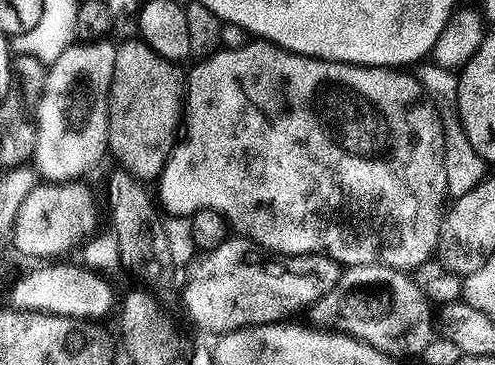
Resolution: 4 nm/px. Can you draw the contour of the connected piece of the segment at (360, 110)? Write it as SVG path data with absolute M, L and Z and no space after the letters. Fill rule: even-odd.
M253 39L253 40L251 40L251 42L250 42L250 43L248 43L248 45L246 45L246 46L245 46L245 47L237 47L237 48L236 48L236 49L225 49L225 48L220 48L220 49L219 49L219 50L218 50L218 51L216 51L216 52L214 52L214 53L212 53L212 54L211 54L211 56L209 56L209 57L205 57L205 58L202 58L202 59L199 59L199 60L196 60L196 61L195 61L195 62L194 62L194 63L195 63L195 64L196 64L196 65L195 65L195 66L193 66L193 67L192 67L192 69L191 69L191 74L190 74L190 73L189 73L189 72L188 72L188 73L187 73L187 74L186 74L186 77L185 77L185 133L186 133L186 129L187 129L187 138L185 138L185 139L184 139L184 141L183 141L183 138L182 138L182 140L180 140L180 141L179 141L179 142L178 142L178 144L176 144L176 146L175 146L175 148L174 148L174 149L172 149L172 150L171 150L171 154L170 154L170 155L169 155L169 159L168 159L168 160L167 160L167 162L166 162L166 163L165 163L165 167L164 167L164 168L163 168L163 172L162 172L162 173L160 173L160 174L159 174L159 176L158 176L158 178L157 178L157 186L158 186L158 185L159 185L159 195L160 195L160 197L161 197L161 198L162 198L162 199L163 199L163 203L162 203L162 201L161 201L161 205L162 205L162 208L163 208L163 209L164 209L164 210L166 210L166 209L165 209L165 208L167 208L167 209L168 209L168 211L169 211L169 213L168 213L168 214L171 214L171 215L190 215L190 214L192 214L192 213L196 213L196 212L197 212L197 211L201 211L201 210L202 210L202 209L216 209L216 211L218 211L218 213L222 213L222 215L223 215L223 217L224 217L224 219L225 219L225 220L227 220L227 223L228 223L228 226L230 226L230 228L231 228L231 229L232 229L232 230L234 230L234 232L235 232L235 233L236 233L236 234L239 234L239 235L242 235L242 236L245 236L245 237L248 237L248 238L249 238L249 240L251 240L251 241L255 241L255 242L256 242L256 243L257 243L257 244L259 244L259 245L260 245L260 246L261 246L261 247L262 247L262 249L265 249L265 250L268 250L268 251L270 251L270 252L272 252L272 253L274 253L274 254L277 254L277 253L284 253L284 254L285 254L285 255L305 255L305 254L306 254L306 253L324 253L324 255L325 255L325 256L327 256L327 257L332 257L332 259L334 259L334 260L335 260L335 261L336 261L336 263L337 263L337 264L339 264L339 265L340 265L340 267L346 267L346 266L349 266L349 265L374 265L374 264L376 264L376 262L378 262L378 264L381 264L381 265L388 265L388 266L389 266L389 267L393 267L393 268L394 268L394 269L402 269L402 270L404 270L404 271L414 271L414 270L415 270L415 269L416 269L416 268L417 268L417 267L421 267L421 263L425 263L425 262L426 262L426 261L429 261L429 260L432 260L432 258L434 258L434 257L435 257L435 256L436 256L436 253L437 253L437 250L438 250L438 248L439 248L439 232L440 232L440 231L442 231L442 230L443 230L443 215L444 215L444 212L445 212L445 206L446 206L446 205L447 205L447 204L448 204L448 201L449 201L449 194L448 194L448 191L447 191L447 180L446 180L446 179L445 179L445 159L444 159L444 158L443 158L443 122L442 122L442 121L440 121L440 120L439 120L439 113L438 113L438 112L437 112L437 110L435 110L435 104L433 104L433 102L432 102L432 101L431 101L431 98L430 98L430 97L428 97L428 96L427 96L427 93L426 93L426 92L425 92L425 91L424 91L424 89L423 89L423 88L422 88L422 87L421 87L421 83L420 83L420 82L419 82L419 81L418 81L418 79L417 79L417 78L416 78L416 77L414 77L414 75L412 75L412 74L411 74L411 73L410 73L410 72L407 72L407 71L404 71L404 70L403 70L403 69L402 69L402 68L399 68L399 67L384 67L384 66L382 66L382 65L350 65L350 64L349 64L349 63L345 63L345 62L344 62L344 61L322 61L322 60L321 60L321 59L320 59L320 57L306 57L306 56L305 56L305 54L304 54L304 53L294 53L294 52L293 52L293 51L289 51L289 50L288 50L288 49L283 49L283 48L281 48L281 47L280 47L280 45L275 45L275 44L274 44L274 43L272 43L272 41L264 41L264 40L262 40L262 39Z

